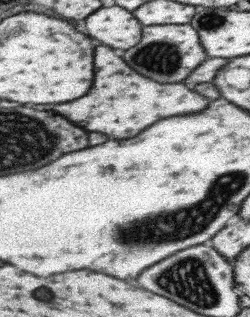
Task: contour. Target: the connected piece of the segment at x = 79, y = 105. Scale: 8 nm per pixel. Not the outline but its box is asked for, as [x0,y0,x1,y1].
[54,46,210,140]

